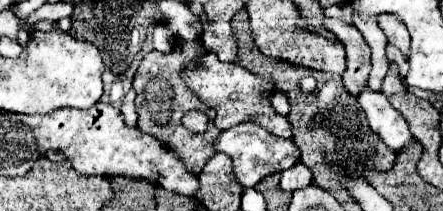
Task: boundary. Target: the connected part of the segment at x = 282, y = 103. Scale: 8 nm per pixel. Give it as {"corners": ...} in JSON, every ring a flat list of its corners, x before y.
{"corners":[[277,91,277,93,273,95,273,99,271,99,271,105,273,105,273,109,275,109,277,113,287,115,287,113,289,113,289,99,287,99,287,93]]}

